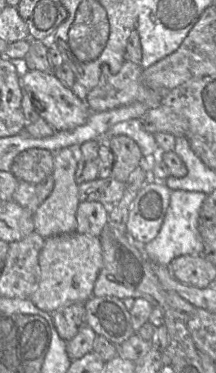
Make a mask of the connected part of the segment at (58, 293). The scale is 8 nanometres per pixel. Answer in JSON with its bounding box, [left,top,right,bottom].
[29,232,102,313]

